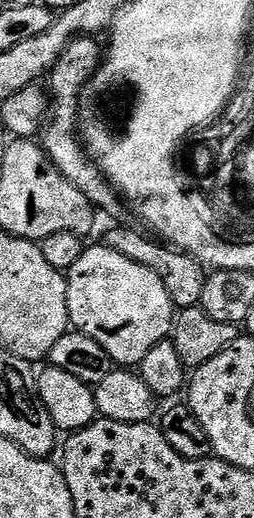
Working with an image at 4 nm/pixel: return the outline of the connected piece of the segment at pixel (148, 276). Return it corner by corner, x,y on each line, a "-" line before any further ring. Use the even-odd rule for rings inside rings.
106,245
88,246
66,277
70,326
93,337
109,353
112,364
123,369
138,368
145,353
170,336
177,308
153,269
129,261
129,257

